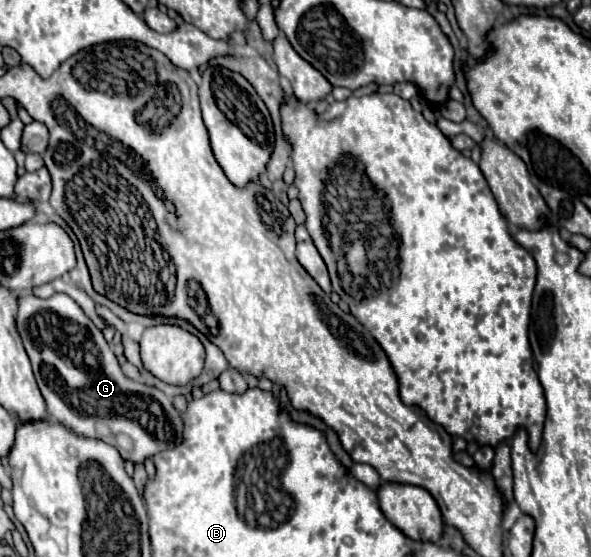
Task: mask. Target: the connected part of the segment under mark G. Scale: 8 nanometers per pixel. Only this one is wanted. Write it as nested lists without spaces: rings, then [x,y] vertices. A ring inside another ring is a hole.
[[[33,294],[19,298],[17,328],[29,354],[37,386],[45,398],[47,414],[51,418],[63,422],[65,426],[71,426],[71,430],[87,438],[103,438],[103,442],[117,448],[123,460],[139,464],[143,464],[145,458],[151,458],[151,454],[157,454],[159,450],[165,450],[167,446],[175,446],[175,442],[179,442],[183,422],[179,418],[179,412],[173,408],[171,398],[153,386],[129,380],[123,374],[103,332],[91,322],[91,318],[73,298],[69,298],[67,294],[53,294],[45,300]]]

